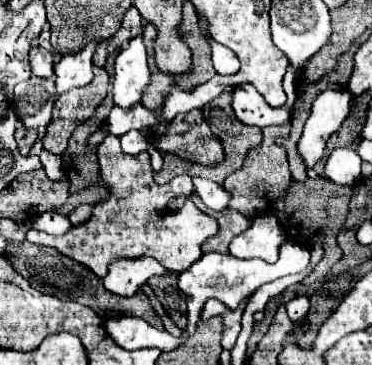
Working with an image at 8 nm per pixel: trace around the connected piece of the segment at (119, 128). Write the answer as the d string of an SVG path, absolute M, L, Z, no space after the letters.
M142 104L134 106L134 110L118 110L118 106L112 108L108 118L108 134L122 136L130 130L142 130L154 126L154 118L150 118L150 110Z

